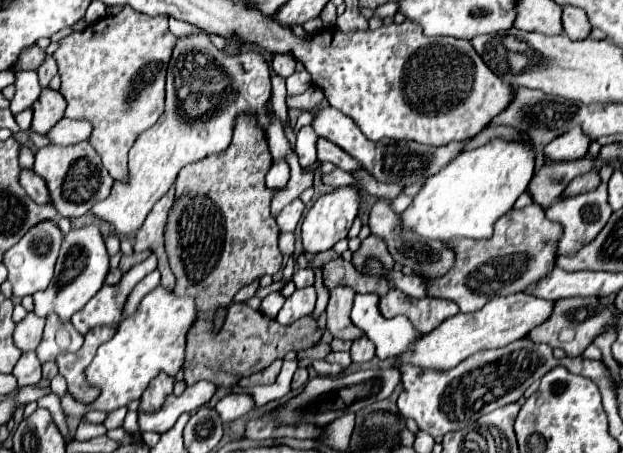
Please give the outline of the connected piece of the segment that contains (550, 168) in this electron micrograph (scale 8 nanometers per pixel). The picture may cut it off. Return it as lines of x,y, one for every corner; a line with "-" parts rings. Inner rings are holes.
587,157
577,161
563,161
563,163
545,163
535,173
527,193
531,195
533,203
547,209
563,195
563,191
573,181
573,177
589,173
589,169
593,169
593,161

